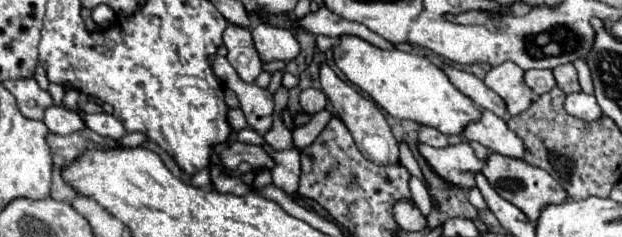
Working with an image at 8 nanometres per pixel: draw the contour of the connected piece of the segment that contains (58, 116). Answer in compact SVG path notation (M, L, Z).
M63 106L49 108L49 112L45 112L43 122L47 124L47 128L53 134L59 134L59 136L67 136L67 134L73 134L73 132L79 132L79 130L85 128L83 118L77 112L67 110Z

